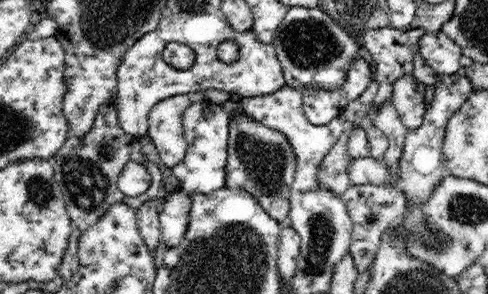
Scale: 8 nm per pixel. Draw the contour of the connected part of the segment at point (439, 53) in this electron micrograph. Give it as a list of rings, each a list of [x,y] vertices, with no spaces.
[[[441,30],[426,33],[419,38],[418,51],[428,67],[438,75],[452,75],[462,71],[462,49],[452,40],[452,37]]]

